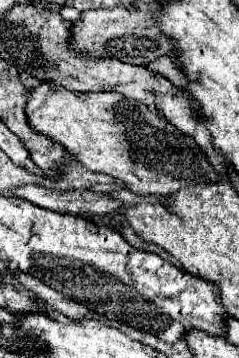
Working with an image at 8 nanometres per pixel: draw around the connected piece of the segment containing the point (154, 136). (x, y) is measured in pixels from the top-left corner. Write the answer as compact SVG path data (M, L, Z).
M40 84L30 90L26 112L36 132L64 144L88 170L122 180L136 196L168 196L184 186L222 180L222 174L214 172L214 166L190 136L182 134L156 112L150 112L144 104L126 100L116 92L74 94L66 88L54 88L54 84Z

